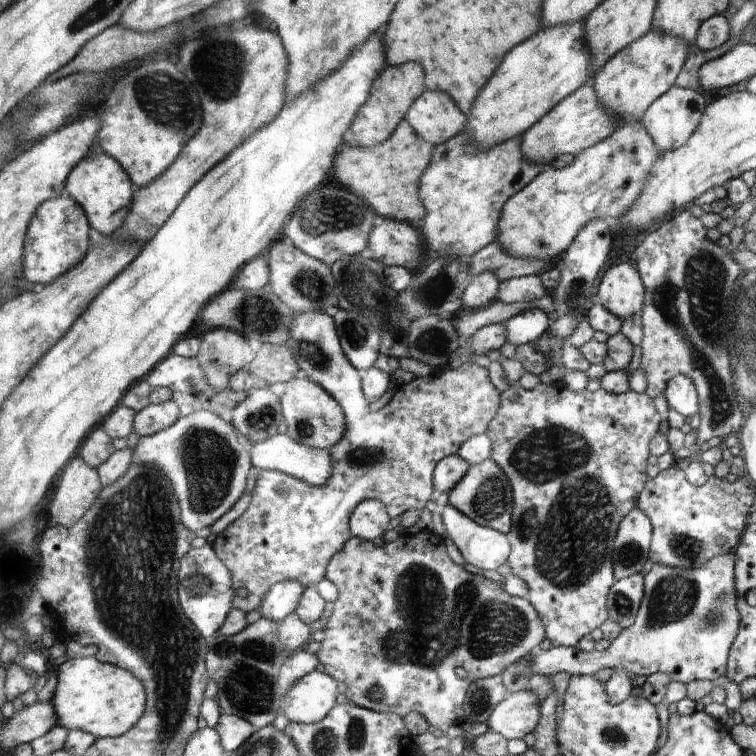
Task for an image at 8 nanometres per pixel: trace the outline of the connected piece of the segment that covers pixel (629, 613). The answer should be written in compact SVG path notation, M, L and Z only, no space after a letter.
M640 573L617 580L608 596L609 619L621 625L622 630L634 624L644 596L644 578Z

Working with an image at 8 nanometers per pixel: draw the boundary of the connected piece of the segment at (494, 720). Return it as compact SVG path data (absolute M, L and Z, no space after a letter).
M532 692L507 693L490 713L487 725L506 740L522 739L541 722L540 702Z

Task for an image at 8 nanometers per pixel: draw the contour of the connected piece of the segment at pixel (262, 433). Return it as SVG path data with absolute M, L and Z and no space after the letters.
M266 388L252 390L238 408L234 408L234 426L248 440L258 442L276 434L278 424L284 422L280 400Z

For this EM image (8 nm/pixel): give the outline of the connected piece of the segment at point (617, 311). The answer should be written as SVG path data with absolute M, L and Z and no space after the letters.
M612 264L598 288L598 304L609 309L614 316L628 318L645 308L645 285L639 269L633 264Z

